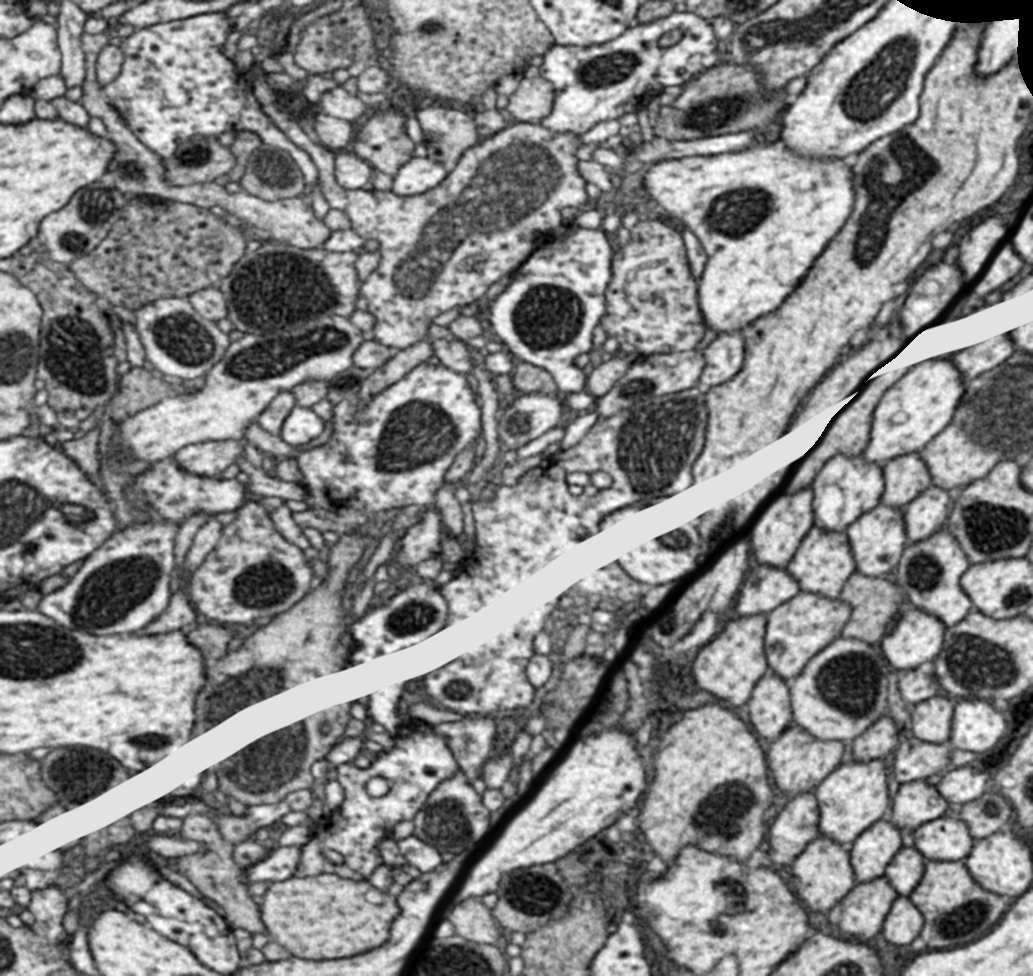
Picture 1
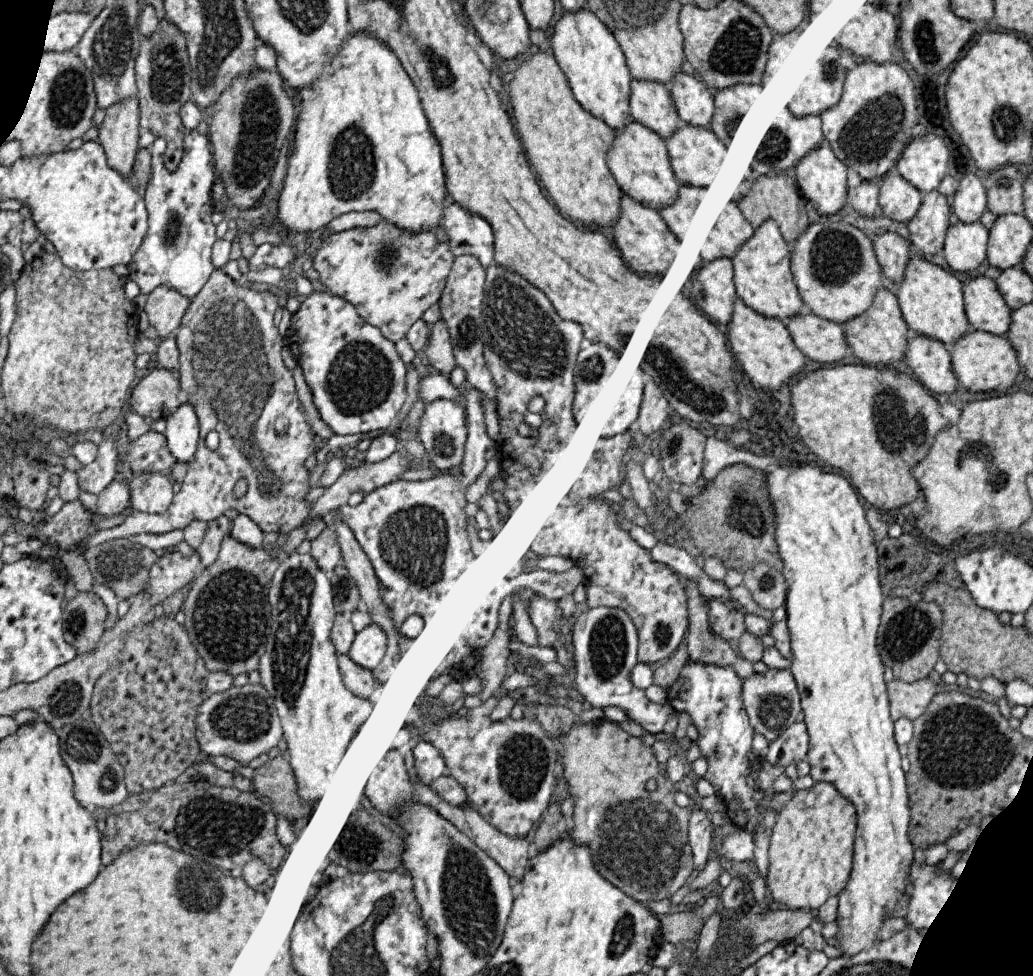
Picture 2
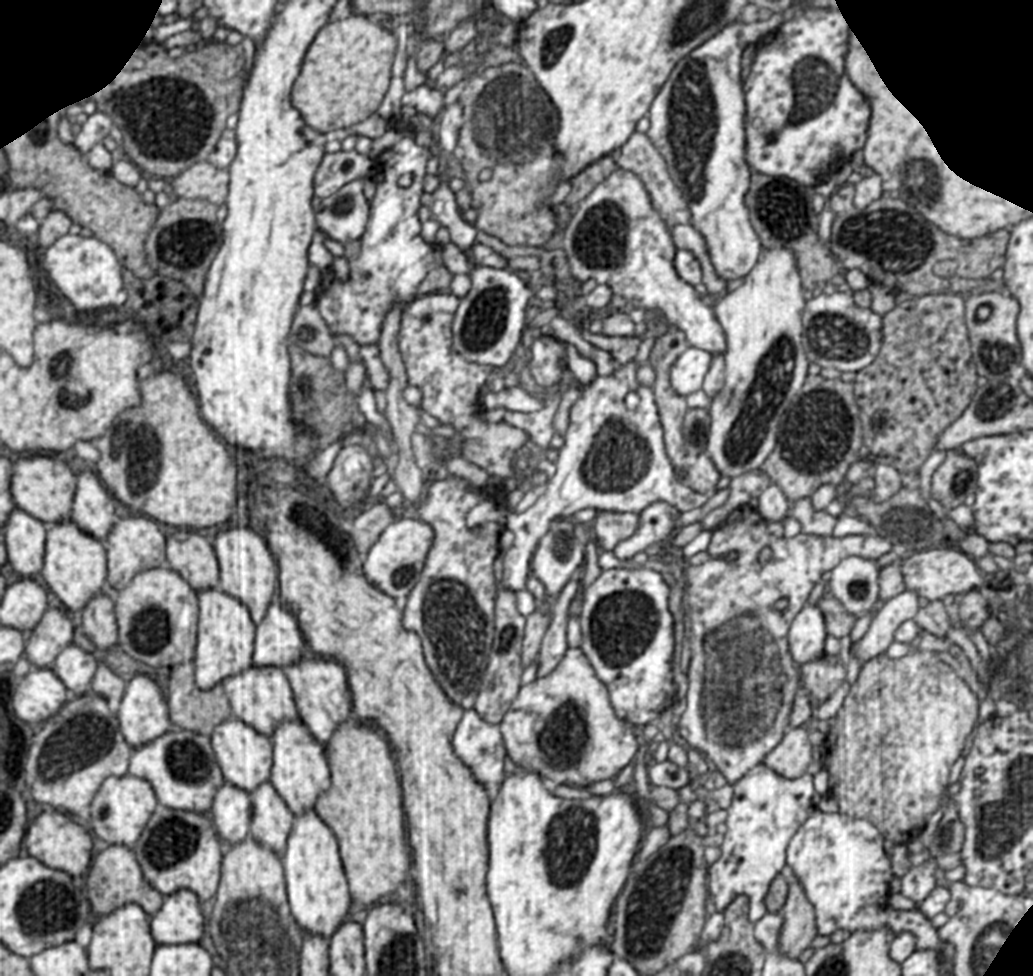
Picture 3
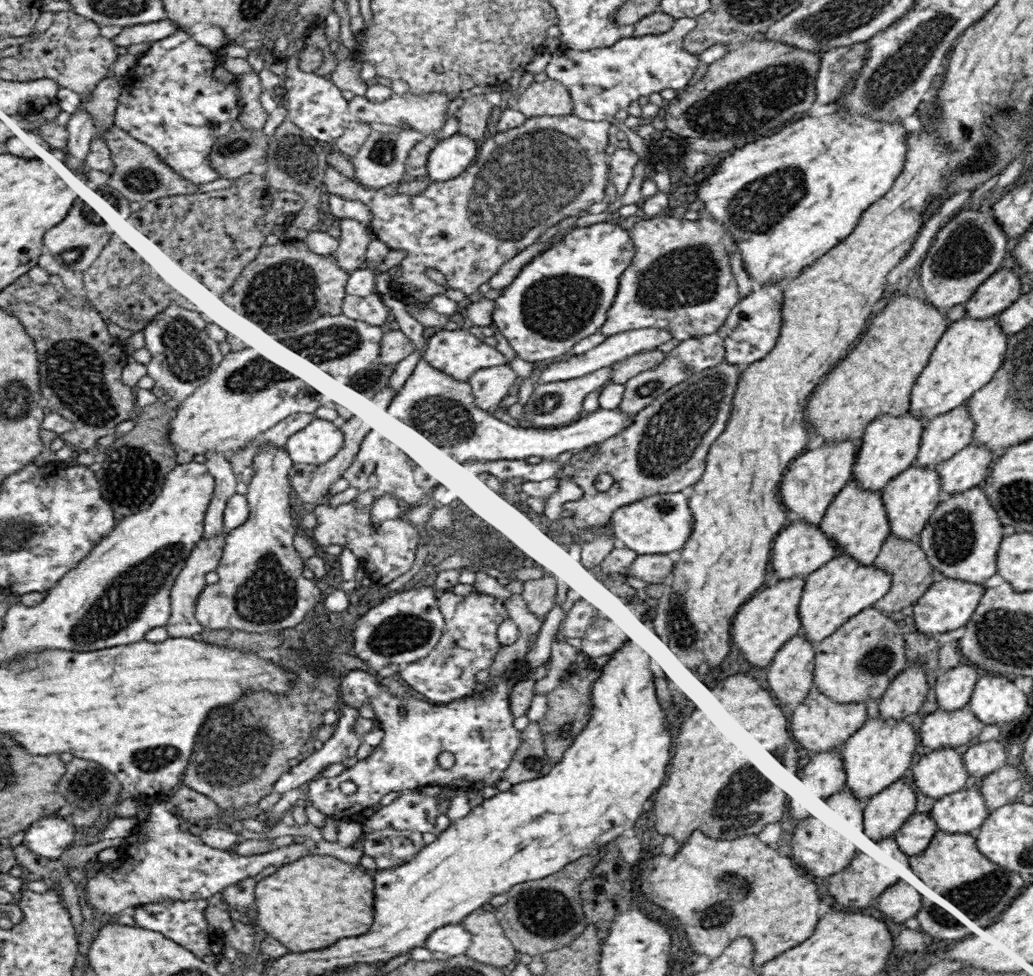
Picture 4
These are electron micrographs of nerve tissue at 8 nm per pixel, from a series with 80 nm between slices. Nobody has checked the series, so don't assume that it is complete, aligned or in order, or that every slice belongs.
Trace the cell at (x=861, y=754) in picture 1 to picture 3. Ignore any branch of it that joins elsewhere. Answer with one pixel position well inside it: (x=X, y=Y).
(x=99, y=623)

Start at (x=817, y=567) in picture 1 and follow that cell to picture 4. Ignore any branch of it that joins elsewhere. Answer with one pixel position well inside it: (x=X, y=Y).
(x=856, y=522)

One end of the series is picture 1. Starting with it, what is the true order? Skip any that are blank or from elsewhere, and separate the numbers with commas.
1, 2, 3, 4

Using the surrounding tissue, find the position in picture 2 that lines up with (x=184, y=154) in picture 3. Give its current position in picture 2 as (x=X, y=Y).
(x=940, y=717)

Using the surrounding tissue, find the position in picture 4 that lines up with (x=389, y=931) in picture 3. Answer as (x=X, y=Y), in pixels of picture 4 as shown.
(x=941, y=284)

